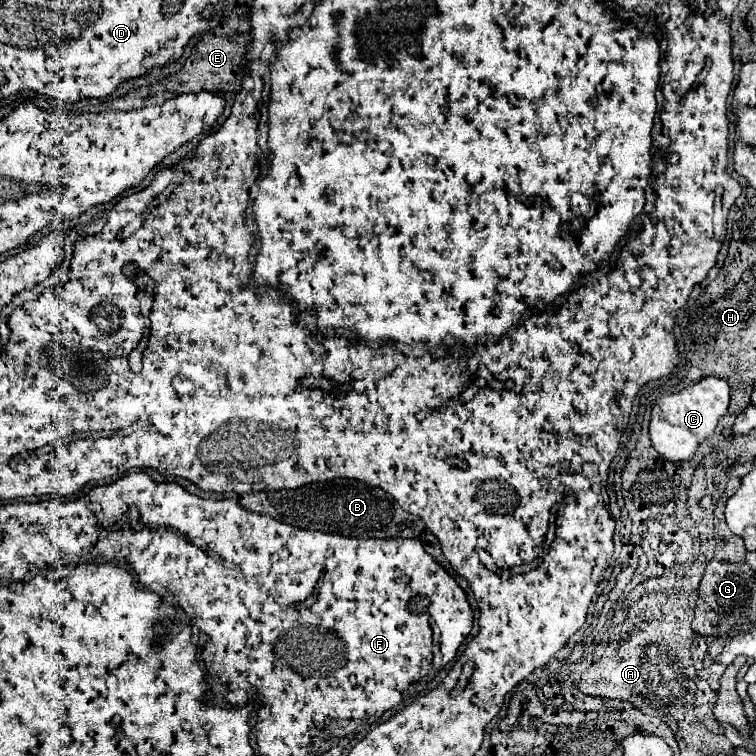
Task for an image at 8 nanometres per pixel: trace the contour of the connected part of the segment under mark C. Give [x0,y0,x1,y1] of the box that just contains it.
[650,376,730,464]

